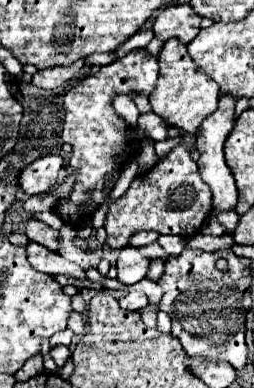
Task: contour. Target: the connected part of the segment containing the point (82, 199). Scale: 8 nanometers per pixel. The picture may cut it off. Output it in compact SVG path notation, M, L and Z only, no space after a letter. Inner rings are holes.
M132 50L124 58L116 60L110 66L102 66L96 74L90 74L84 78L78 86L74 86L64 96L64 130L62 140L72 146L72 154L68 158L68 174L76 174L76 182L72 186L72 192L58 200L54 206L54 214L64 220L66 224L74 226L76 230L84 226L86 216L98 210L108 198L110 190L106 186L108 176L116 170L122 170L130 160L136 158L136 140L130 138L132 126L122 120L116 110L112 108L112 100L116 94L144 94L150 96L152 88L156 86L158 78L158 60L144 50ZM88 192L94 192L88 198Z

